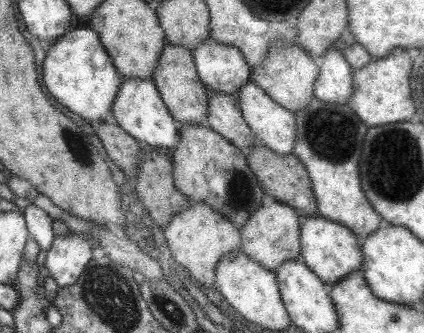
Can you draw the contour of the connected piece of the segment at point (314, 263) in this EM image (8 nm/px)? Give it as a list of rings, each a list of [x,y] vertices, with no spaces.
[[[303,218],[301,222],[301,257],[310,270],[328,287],[336,285],[342,277],[350,275],[350,272],[358,271],[364,261],[361,251],[360,239],[346,226],[326,218]]]

